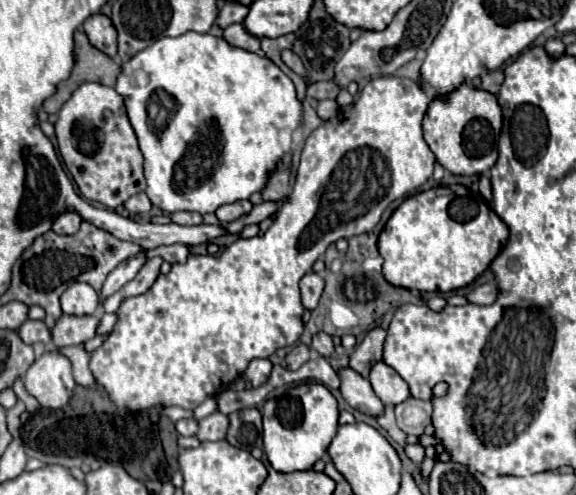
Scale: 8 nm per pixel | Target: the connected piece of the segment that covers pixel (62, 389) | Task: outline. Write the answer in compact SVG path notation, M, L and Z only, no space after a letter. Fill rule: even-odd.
M58 349L46 351L42 357L38 357L30 369L24 375L24 385L34 395L42 407L60 409L74 391L74 377L72 377L72 365L66 355L62 355Z

